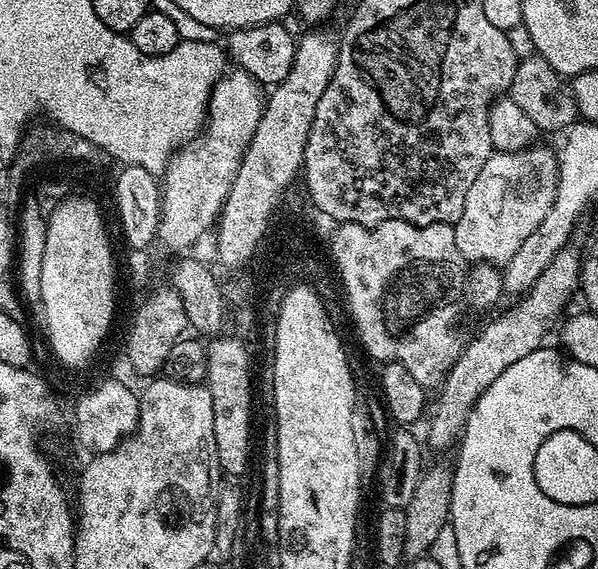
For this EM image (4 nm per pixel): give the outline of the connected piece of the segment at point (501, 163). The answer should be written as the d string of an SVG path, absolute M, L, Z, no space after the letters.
M540 147L517 152L493 151L478 178L474 178L474 186L466 194L466 206L462 206L462 218L454 225L454 242L458 242L465 261L508 264L529 234L538 230L538 222L546 218L546 210L554 202L560 166L553 149L551 152Z

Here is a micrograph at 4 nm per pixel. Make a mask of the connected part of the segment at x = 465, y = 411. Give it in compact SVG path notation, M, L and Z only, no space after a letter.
M569 246L563 248L558 254L554 254L554 260L550 262L550 266L546 266L546 270L542 270L538 282L534 282L534 286L528 289L526 295L517 299L520 301L513 308L506 309L497 320L490 321L469 344L467 341L461 347L460 355L457 356L452 367L444 373L444 379L438 385L440 393L436 396L436 406L433 410L431 407L430 410L432 418L428 422L428 440L426 436L426 444L429 449L432 447L434 451L440 452L443 448L450 447L452 443L453 447L463 437L464 427L468 425L468 419L478 402L478 398L492 385L494 378L498 378L498 374L502 374L502 370L514 366L514 362L519 362L520 359L526 358L526 354L530 354L534 350L541 348L545 341L547 341L544 339L547 338L548 331L552 328L552 323L556 319L559 321L565 315L564 307L571 302L572 295L577 295L580 287L582 256L581 253L576 253L574 248Z

